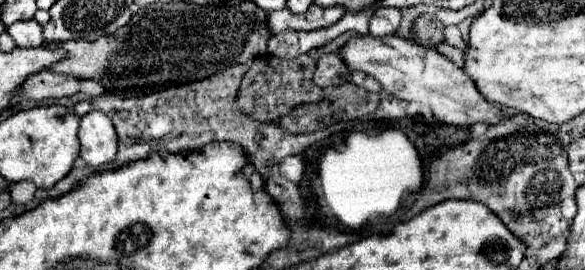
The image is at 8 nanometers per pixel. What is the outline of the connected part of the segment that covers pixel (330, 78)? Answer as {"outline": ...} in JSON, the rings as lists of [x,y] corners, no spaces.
{"outline":[[[337,53],[323,55],[317,61],[317,69],[313,73],[313,81],[315,81],[317,87],[321,87],[321,89],[337,87],[337,85],[345,83],[347,79],[349,79],[349,69]]]}

